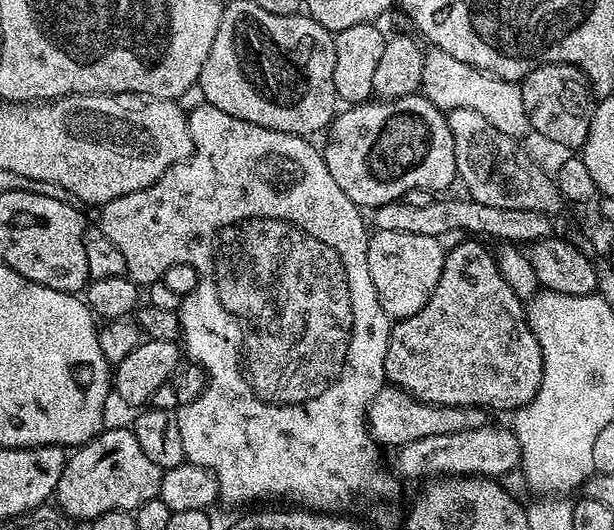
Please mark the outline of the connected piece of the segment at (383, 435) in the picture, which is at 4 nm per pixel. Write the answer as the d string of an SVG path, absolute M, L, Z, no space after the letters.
M383 384L382 389L372 399L366 410L366 424L370 436L379 446L397 447L407 445L416 439L424 439L428 435L444 435L459 433L465 429L481 429L484 424L483 410L478 407L451 407L449 405L427 405L418 409L421 401L416 401L412 394L405 393L397 385Z

